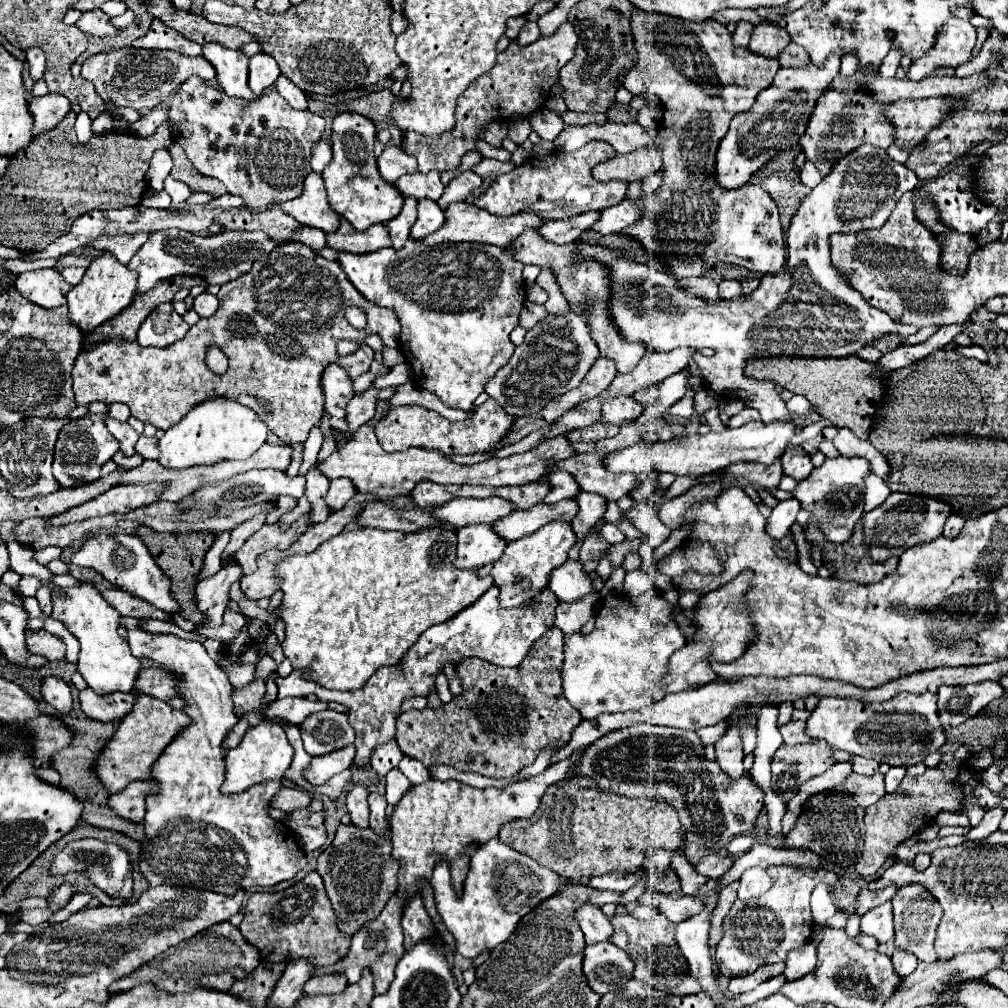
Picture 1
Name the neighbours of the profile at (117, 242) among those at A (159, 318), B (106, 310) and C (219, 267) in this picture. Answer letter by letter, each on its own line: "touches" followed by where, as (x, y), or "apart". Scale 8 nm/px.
A: apart
B: touches (116, 257)
C: touches (138, 248)

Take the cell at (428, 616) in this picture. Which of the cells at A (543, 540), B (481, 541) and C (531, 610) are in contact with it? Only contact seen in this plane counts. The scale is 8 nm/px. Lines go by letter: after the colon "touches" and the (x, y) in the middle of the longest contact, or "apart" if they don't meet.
A: touches (485, 575)
B: touches (455, 555)
C: touches (371, 675)

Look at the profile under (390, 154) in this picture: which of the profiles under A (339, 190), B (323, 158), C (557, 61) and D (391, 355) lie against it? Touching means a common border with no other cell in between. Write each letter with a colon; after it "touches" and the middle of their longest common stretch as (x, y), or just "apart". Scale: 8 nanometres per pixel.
A: touches (381, 175)
B: apart
C: touches (410, 155)
D: apart

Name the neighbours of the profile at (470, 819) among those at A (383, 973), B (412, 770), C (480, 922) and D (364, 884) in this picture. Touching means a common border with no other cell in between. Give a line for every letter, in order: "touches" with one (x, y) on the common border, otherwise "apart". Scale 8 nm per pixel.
A: touches (402, 894)
B: touches (421, 782)
C: touches (450, 866)
D: touches (395, 859)

